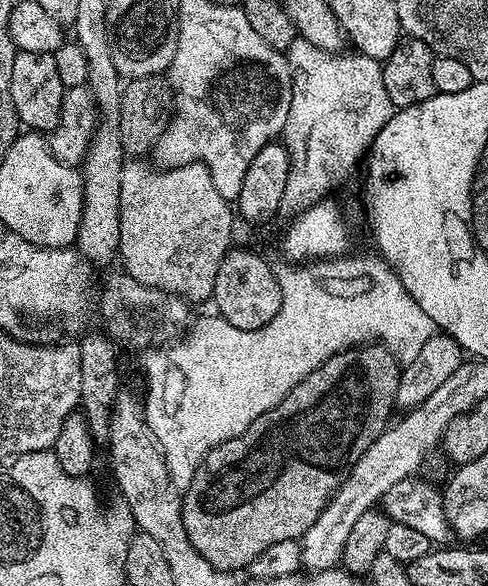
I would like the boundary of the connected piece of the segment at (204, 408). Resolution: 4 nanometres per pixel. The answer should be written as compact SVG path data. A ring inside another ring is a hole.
M370 252L370 254L352 254L324 260L313 260L308 264L278 265L276 267L277 279L279 280L279 288L281 289L281 301L285 304L279 308L275 320L271 320L263 328L259 328L258 330L235 328L231 324L227 324L227 320L223 320L220 316L212 316L213 318L203 319L198 326L196 323L180 340L174 341L172 344L166 344L160 348L150 348L144 351L143 358L145 358L146 380L149 382L173 382L170 384L169 390L151 391L149 398L146 397L144 399L144 403L145 418L149 421L151 432L155 432L155 436L159 438L160 444L164 449L165 463L169 469L169 479L172 480L174 486L178 488L189 486L191 480L195 480L195 472L199 468L199 464L207 456L209 450L214 450L219 444L223 444L227 440L239 436L247 428L251 428L251 424L255 424L255 420L259 420L259 416L263 416L263 412L271 412L271 408L278 406L283 400L283 396L287 396L287 392L291 392L291 388L295 388L295 384L299 384L299 380L311 376L311 372L315 372L315 368L319 368L327 360L331 360L331 356L342 354L345 350L356 348L360 345L379 341L389 351L393 352L393 358L396 359L398 365L404 367L411 363L412 360L415 360L416 354L420 353L420 349L437 332L431 316L427 312L423 312L423 308L419 308L419 304L415 304L415 300L411 300L411 292L407 292L407 288L403 288L403 284L399 280L397 273L389 267L388 262L384 258L373 252Z

